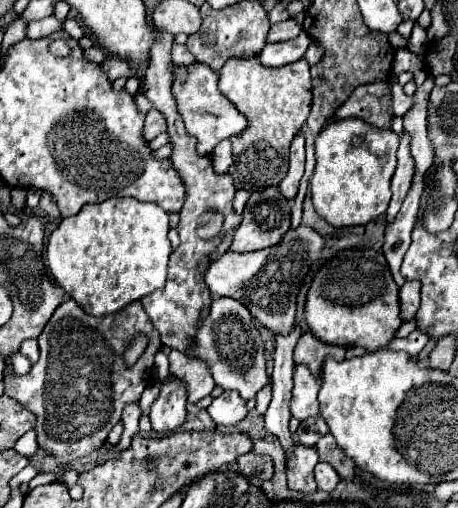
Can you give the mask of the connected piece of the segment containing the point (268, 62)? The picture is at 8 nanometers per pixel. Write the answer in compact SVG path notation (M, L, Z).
M302 32L298 38L290 40L290 42L280 42L280 44L266 44L262 48L262 52L258 54L258 60L264 66L284 66L290 62L296 62L304 56L306 48L310 44L310 36L306 32Z

